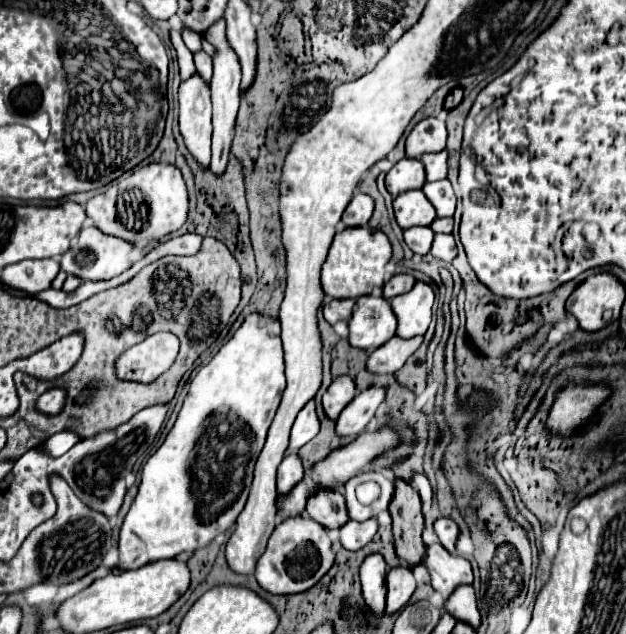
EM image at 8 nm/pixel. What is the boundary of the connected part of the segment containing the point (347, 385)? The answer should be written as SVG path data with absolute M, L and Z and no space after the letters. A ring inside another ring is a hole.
M342 375L338 379L332 381L332 385L328 387L328 391L322 397L322 405L324 405L324 413L330 419L338 419L338 415L342 413L342 409L354 399L356 387L354 381L348 375Z

